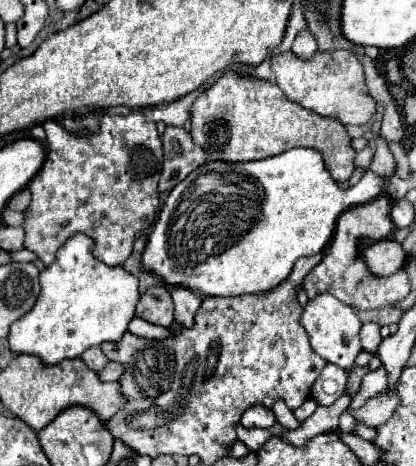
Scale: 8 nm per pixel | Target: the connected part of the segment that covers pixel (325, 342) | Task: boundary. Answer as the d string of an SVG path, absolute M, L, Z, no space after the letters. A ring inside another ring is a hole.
M317 295L315 299L311 299L307 303L307 307L301 315L301 323L309 333L311 347L315 353L319 353L325 361L329 361L341 369L355 367L355 359L363 349L361 349L361 341L359 341L361 321L351 307L347 307L333 295Z

